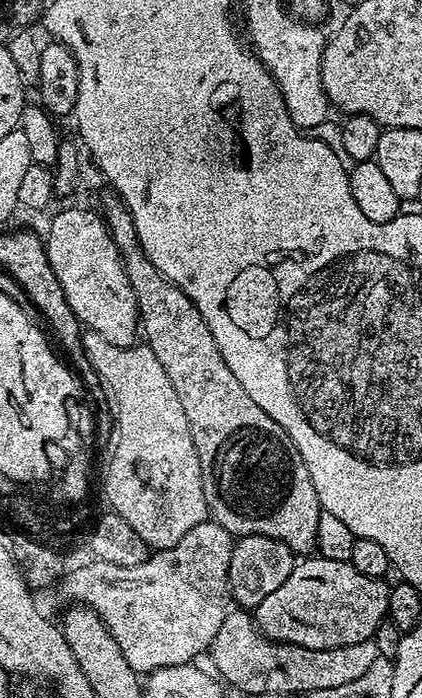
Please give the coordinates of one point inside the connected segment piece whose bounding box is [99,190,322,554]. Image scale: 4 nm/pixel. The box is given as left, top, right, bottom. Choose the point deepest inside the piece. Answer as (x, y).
(256, 484)

